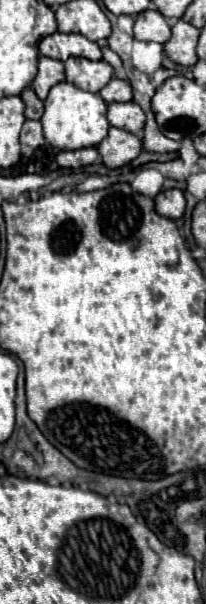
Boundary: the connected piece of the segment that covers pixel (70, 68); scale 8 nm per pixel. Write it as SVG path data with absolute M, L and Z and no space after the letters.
M68 58L64 66L66 80L86 92L100 92L112 78L112 66L104 60L92 62L88 58Z

